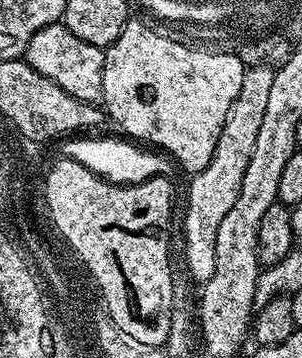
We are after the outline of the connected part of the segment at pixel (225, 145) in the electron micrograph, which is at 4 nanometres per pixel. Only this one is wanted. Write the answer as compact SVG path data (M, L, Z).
M252 66L244 72L241 91L229 107L229 115L225 119L225 127L221 127L221 135L217 139L213 159L209 159L207 166L190 178L191 186L187 189L187 214L183 217L183 241L187 244L187 269L191 272L192 279L199 281L198 283L206 283L215 270L217 227L221 227L221 219L225 219L233 203L237 203L237 195L241 191L241 179L245 179L245 167L249 167L249 155L253 155L253 147L257 143L257 131L261 131L261 119L265 119L270 84L271 78L267 70Z

